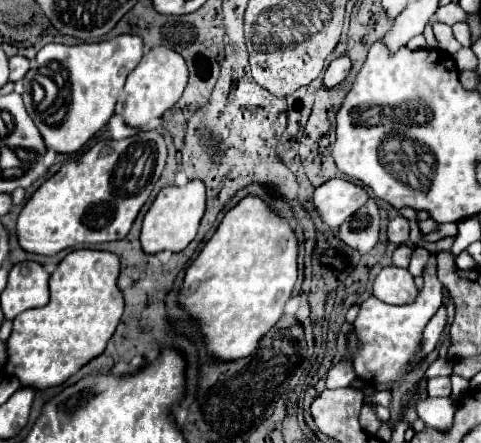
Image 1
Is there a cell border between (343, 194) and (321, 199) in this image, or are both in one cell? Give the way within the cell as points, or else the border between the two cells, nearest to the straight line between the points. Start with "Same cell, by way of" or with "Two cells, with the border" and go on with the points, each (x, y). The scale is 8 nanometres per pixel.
Same cell, by way of (334, 202)

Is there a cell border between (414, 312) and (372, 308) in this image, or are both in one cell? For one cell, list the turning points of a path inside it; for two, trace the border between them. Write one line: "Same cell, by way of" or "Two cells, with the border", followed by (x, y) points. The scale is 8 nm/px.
Same cell, by way of (393, 312)

